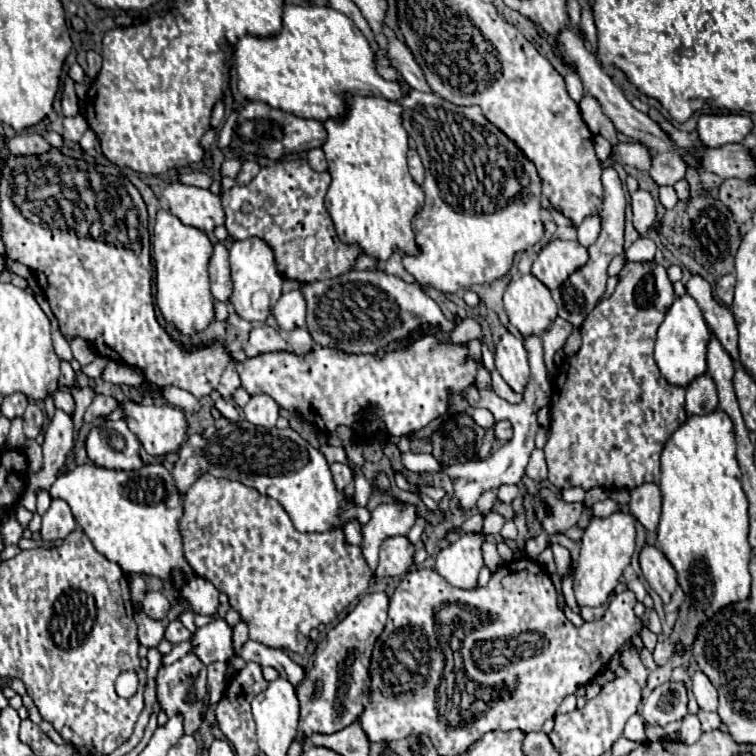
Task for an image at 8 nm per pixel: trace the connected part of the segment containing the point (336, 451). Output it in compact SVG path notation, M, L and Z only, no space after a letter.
M325 442L319 447L319 450L325 456L329 465L336 462L349 465L349 460L343 447L332 446Z

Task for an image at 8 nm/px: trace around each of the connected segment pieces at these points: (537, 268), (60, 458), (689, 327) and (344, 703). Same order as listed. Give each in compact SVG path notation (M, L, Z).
M551 240L533 262L533 276L537 276L549 290L563 284L575 270L583 268L589 260L589 252L579 242Z
M57 410L43 442L43 470L39 474L29 474L27 488L37 492L39 488L49 490L51 484L57 480L57 470L63 466L67 452L73 446L73 422L71 416L63 410Z
M689 294L675 298L675 302L665 314L663 324L659 326L655 340L655 362L669 384L687 386L695 376L701 376L707 370L705 362L707 340L709 340L709 326L703 318L699 304Z
M385 592L365 594L359 604L317 642L309 666L305 668L307 678L297 686L297 698L301 702L297 738L309 738L311 732L337 732L353 724L367 706L367 664L371 660L371 648L387 622L387 602L389 598Z

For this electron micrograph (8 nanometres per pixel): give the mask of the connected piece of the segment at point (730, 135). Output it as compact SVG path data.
M703 114L697 124L697 134L707 148L721 148L725 144L741 142L753 128L747 114Z

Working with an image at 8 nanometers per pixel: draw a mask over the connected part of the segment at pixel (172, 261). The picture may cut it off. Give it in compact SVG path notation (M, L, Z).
M167 208L157 212L152 236L152 259L157 270L157 306L167 322L191 336L213 320L213 296L209 288L209 260L213 244L199 228L185 226Z

